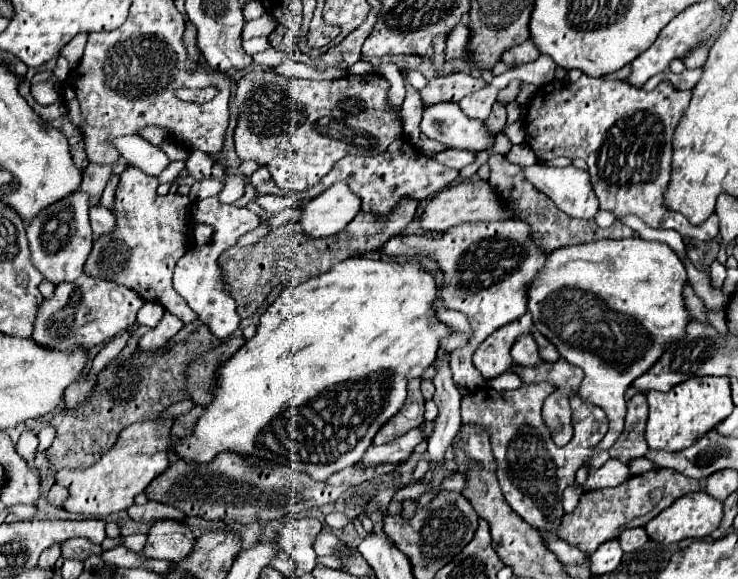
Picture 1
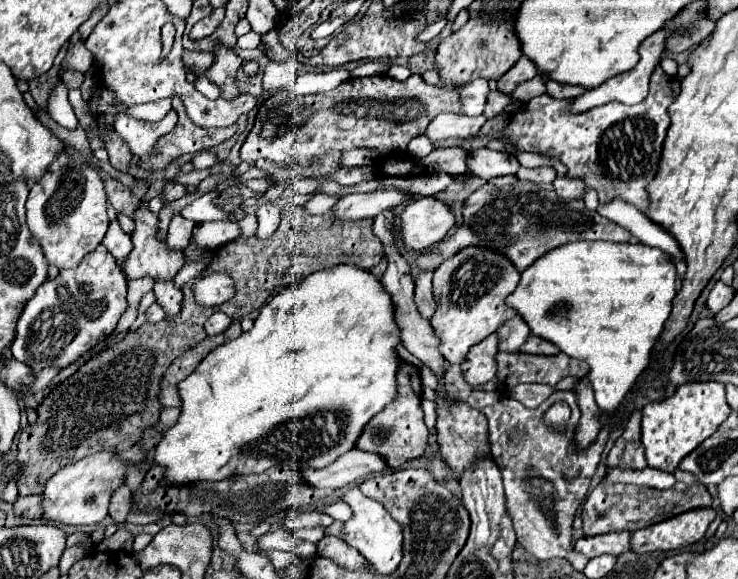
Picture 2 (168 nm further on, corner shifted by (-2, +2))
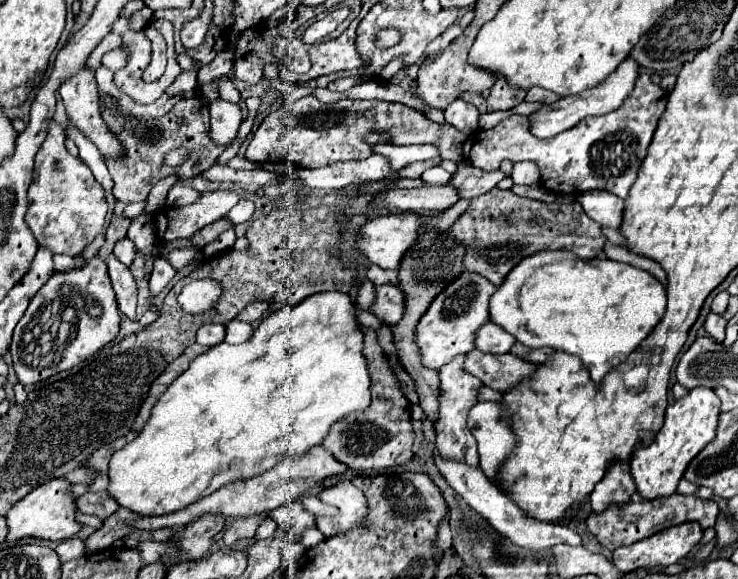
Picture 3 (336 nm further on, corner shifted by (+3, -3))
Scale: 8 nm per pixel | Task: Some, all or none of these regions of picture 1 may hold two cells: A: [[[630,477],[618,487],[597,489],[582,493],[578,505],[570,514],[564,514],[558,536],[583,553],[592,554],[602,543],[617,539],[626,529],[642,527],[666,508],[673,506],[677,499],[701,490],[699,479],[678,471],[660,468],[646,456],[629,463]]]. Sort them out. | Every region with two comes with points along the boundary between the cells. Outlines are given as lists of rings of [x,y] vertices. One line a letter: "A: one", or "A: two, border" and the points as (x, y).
A: two, border (660, 468), (646, 472), (633, 476)

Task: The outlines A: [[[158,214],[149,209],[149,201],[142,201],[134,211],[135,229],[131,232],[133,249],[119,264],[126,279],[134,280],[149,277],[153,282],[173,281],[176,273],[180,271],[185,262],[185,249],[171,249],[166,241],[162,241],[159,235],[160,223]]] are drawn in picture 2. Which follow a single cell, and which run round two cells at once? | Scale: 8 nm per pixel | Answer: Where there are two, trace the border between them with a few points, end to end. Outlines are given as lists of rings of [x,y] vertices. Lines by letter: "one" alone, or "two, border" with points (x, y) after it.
A: one

